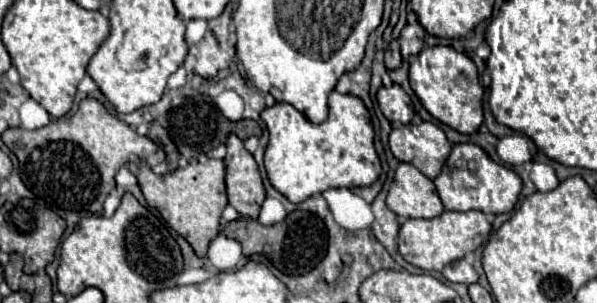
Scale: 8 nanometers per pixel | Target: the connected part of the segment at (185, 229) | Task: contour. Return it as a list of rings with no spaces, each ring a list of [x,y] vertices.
[[[191,159],[186,168],[178,168],[176,172],[168,172],[164,176],[156,176],[142,160],[130,162],[128,168],[138,178],[146,202],[162,214],[168,226],[172,226],[180,236],[188,240],[196,256],[204,258],[210,240],[218,234],[220,216],[228,202],[224,186],[224,162],[208,160],[201,163],[197,159]]]

